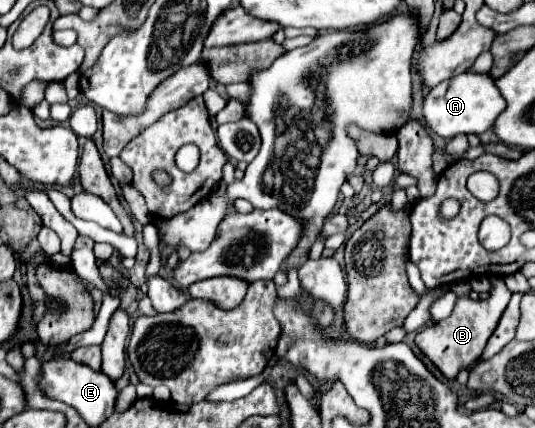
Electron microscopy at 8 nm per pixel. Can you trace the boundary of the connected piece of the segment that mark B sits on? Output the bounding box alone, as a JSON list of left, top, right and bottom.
[415,279,512,381]

